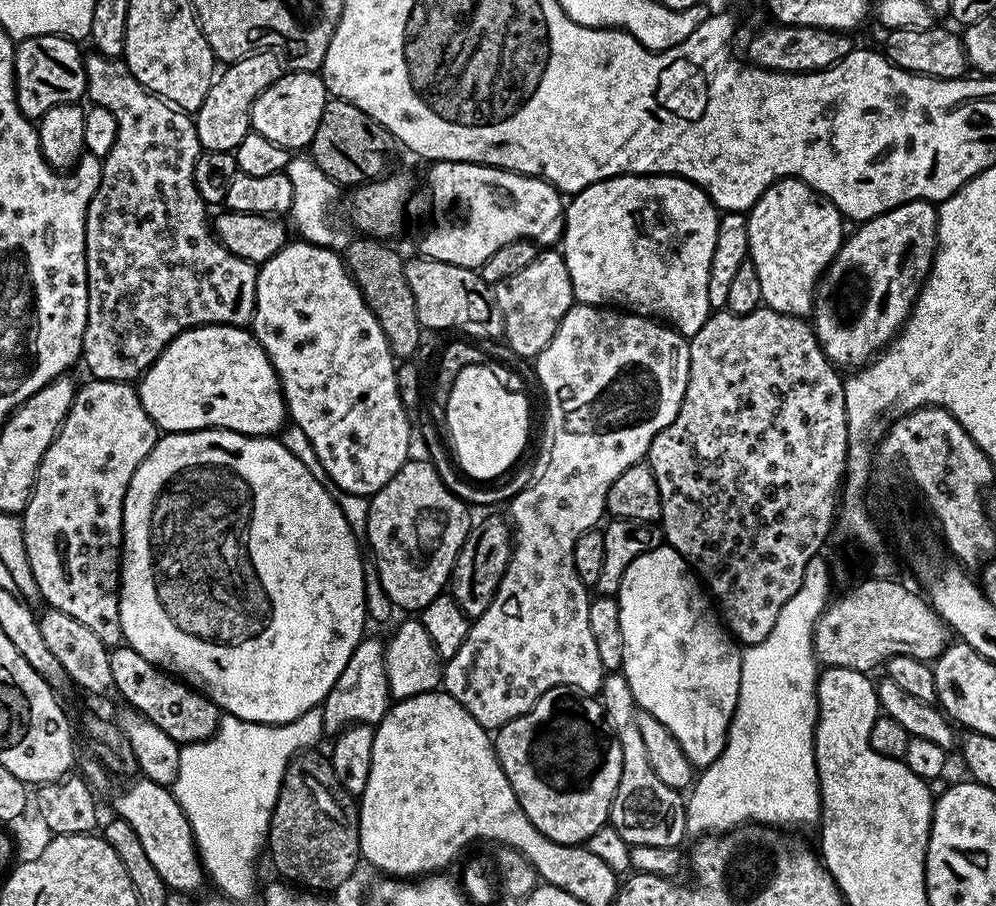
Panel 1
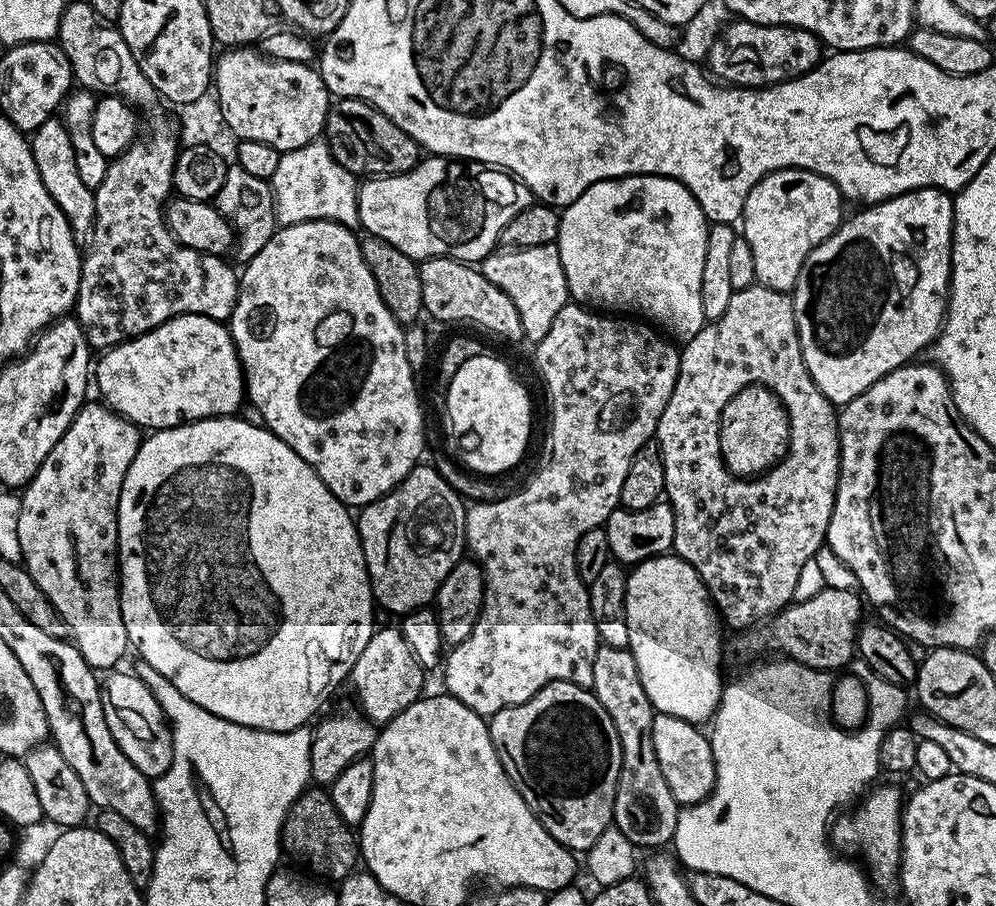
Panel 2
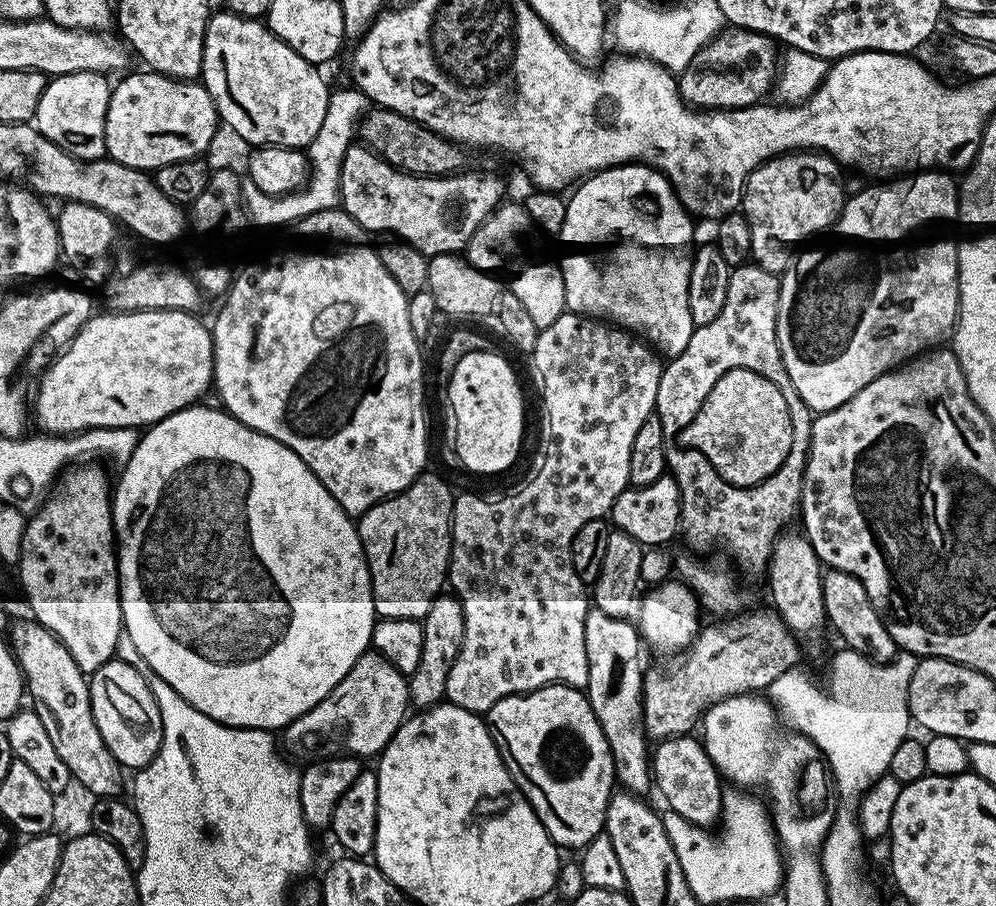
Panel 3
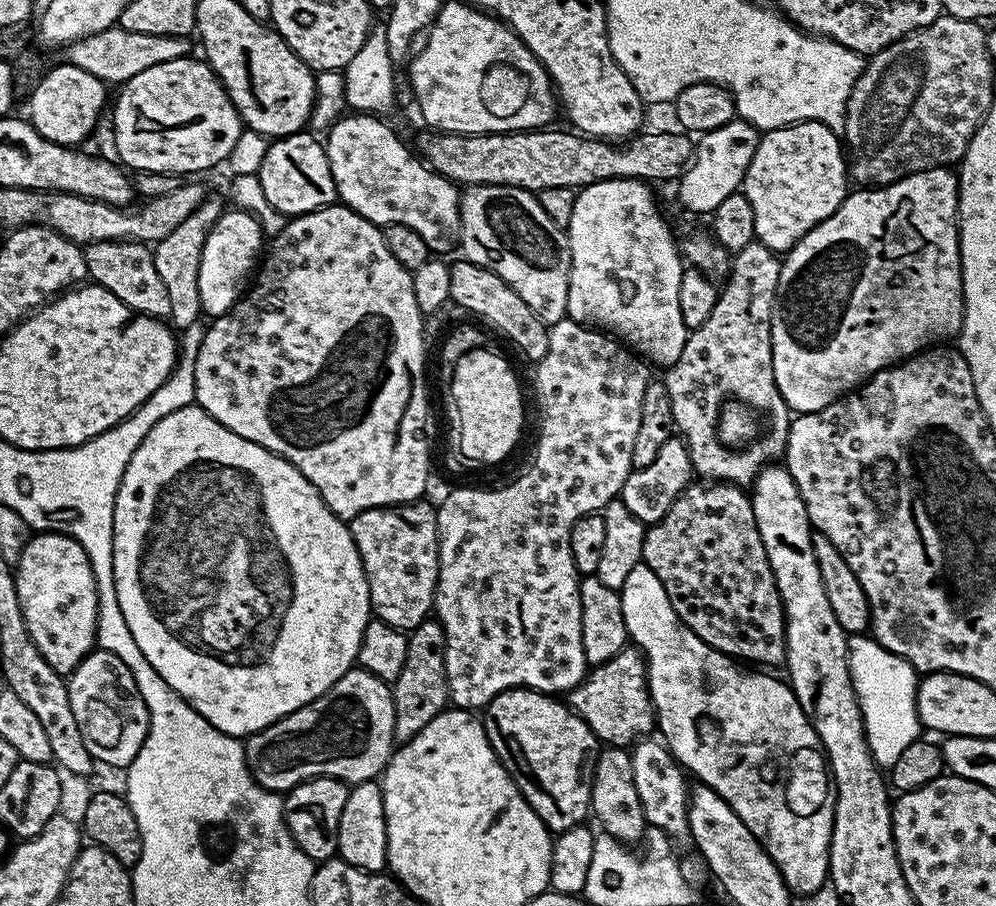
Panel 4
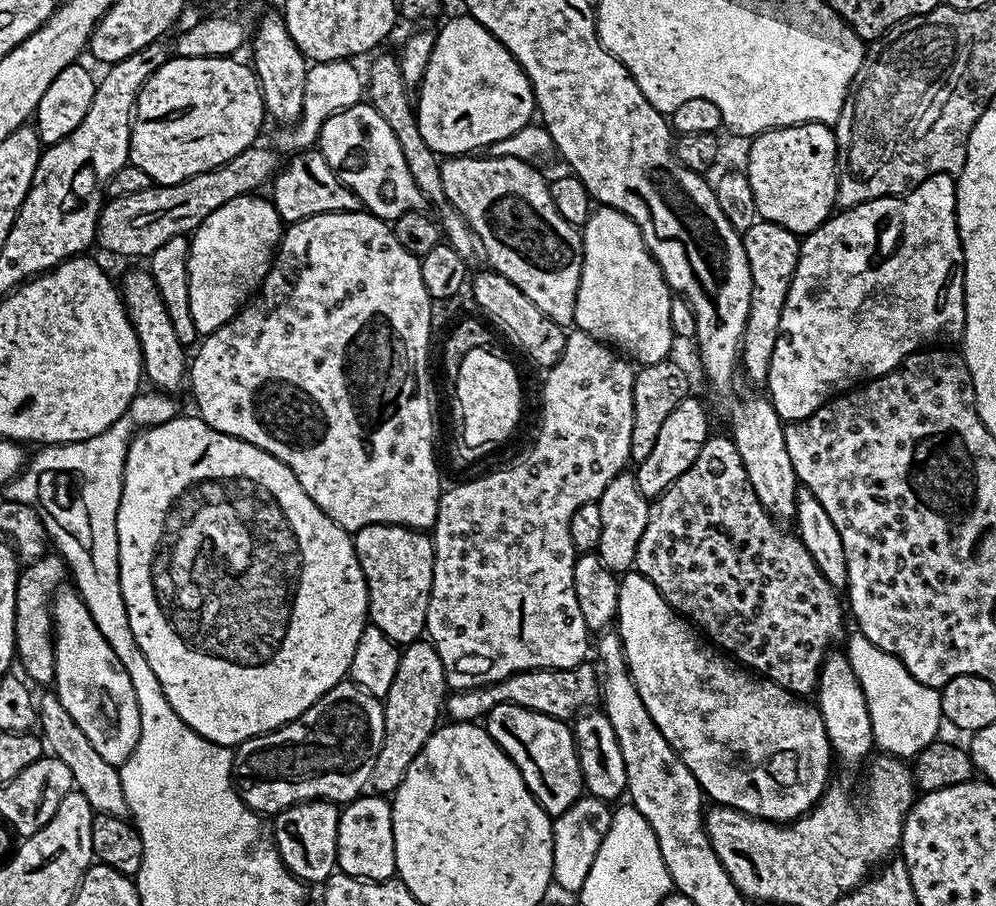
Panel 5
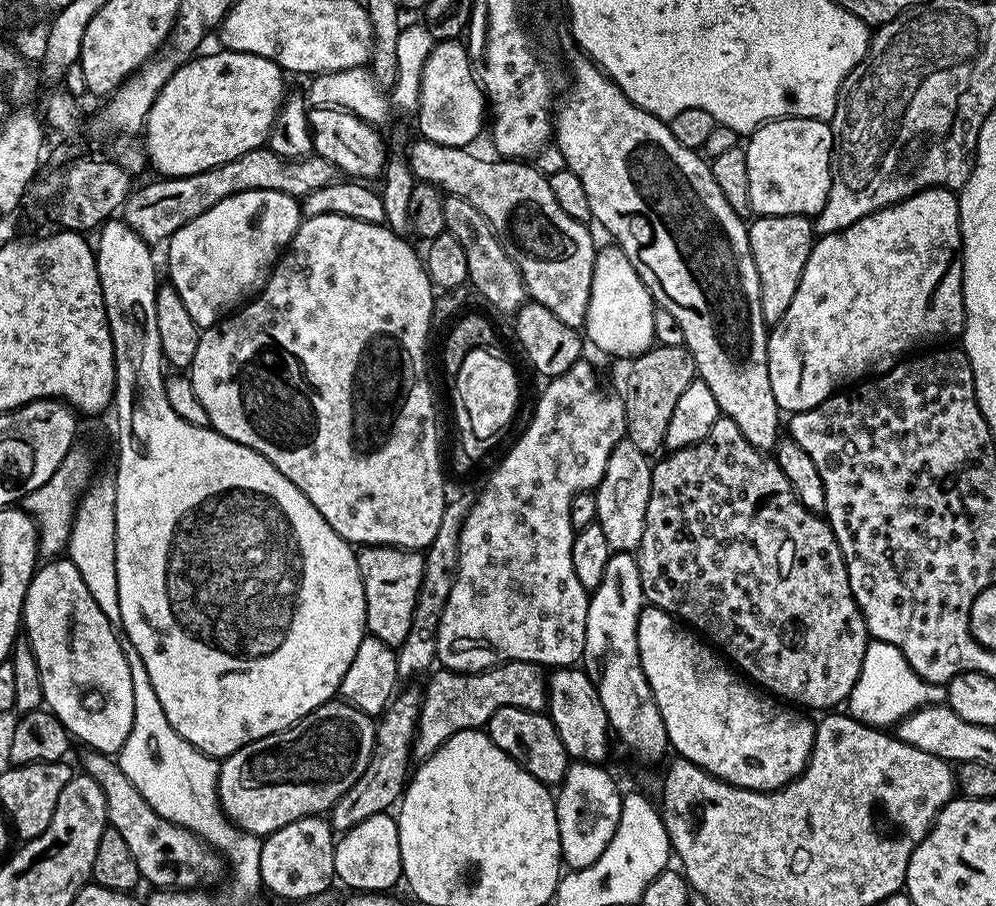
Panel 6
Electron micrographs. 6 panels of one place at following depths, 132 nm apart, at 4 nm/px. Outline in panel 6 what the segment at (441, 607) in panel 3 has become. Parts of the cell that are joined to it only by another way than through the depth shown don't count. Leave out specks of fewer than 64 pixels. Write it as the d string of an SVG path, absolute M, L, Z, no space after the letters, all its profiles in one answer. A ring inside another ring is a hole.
M416 686L405 687L408 689L404 693L401 691L379 717L374 750L366 770L362 770L362 778L358 778L358 782L354 782L354 786L350 786L350 790L346 790L346 794L342 794L342 798L338 798L336 805L330 809L333 833L349 832L358 826L358 822L366 822L366 818L374 818L374 814L395 809L400 797L404 795L410 779L410 769L414 764L412 746L416 743L416 723L420 717L422 699L421 689L412 687Z

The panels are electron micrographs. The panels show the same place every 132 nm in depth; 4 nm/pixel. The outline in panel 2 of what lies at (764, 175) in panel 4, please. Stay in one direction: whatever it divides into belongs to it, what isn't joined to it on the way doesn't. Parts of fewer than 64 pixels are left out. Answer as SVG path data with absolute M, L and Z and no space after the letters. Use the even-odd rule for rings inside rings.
M783 168L763 176L754 190L750 190L742 217L742 239L750 242L757 281L767 288L791 293L810 250L840 227L844 207L846 204L838 186L822 174L801 168Z

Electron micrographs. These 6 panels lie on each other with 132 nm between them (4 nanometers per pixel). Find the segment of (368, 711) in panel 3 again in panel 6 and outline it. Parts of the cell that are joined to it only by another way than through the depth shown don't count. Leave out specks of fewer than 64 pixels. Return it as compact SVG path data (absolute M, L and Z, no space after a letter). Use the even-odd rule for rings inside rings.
M339 698L327 700L308 716L304 716L284 732L275 732L243 744L237 752L223 757L220 764L220 781L216 787L220 794L220 808L232 823L244 832L266 837L274 830L282 830L295 820L327 813L338 798L362 778L362 770L370 762L370 754L376 741L377 721L358 710L353 704L345 704Z

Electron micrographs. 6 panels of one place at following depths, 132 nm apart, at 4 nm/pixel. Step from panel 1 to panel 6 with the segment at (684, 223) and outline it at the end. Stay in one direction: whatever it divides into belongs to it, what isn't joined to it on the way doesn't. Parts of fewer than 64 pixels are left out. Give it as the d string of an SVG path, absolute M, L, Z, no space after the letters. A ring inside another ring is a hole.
M615 246L601 247L594 262L592 293L583 326L591 347L593 344L601 348L608 356L641 356L653 347L656 338L656 310L656 301L652 299L650 290L646 290L642 278L638 278L638 270L630 266L630 258L626 258L624 251Z

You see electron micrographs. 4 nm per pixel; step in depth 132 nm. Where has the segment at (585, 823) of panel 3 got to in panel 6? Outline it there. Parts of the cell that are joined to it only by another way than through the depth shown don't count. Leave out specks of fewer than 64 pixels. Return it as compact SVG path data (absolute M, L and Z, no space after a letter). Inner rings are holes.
M500 708L488 719L486 731L491 740L507 756L517 760L531 776L549 786L564 783L570 757L566 746L562 746L562 738L558 738L551 716L544 712L528 712L525 708Z

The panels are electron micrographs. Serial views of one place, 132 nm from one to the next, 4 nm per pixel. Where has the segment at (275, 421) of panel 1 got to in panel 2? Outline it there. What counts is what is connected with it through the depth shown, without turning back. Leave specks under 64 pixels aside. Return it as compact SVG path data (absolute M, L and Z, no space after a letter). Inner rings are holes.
M198 314L175 316L146 334L123 340L101 356L104 357L94 364L94 388L100 391L99 399L144 430L176 428L181 422L236 416L240 403L246 400L244 372L240 369L231 331L214 318Z

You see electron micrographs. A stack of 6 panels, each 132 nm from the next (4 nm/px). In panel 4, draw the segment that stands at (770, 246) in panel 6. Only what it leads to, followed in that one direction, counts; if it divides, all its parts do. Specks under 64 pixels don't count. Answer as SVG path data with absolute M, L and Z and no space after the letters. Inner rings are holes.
M759 242L734 253L710 318L689 331L682 358L663 373L675 431L688 446L693 473L705 481L751 485L760 473L754 470L754 464L774 462L774 454L783 457L788 444L790 409L774 382L772 361L772 311L781 263L777 253ZM725 401L745 404L746 410L750 406L748 412L762 414L758 417L760 422L764 418L770 422L766 444L754 444L752 456L736 456L736 448L728 448L719 440L717 424Z

